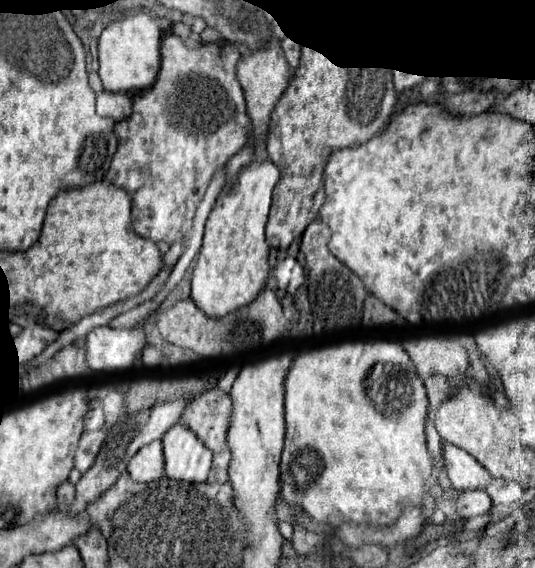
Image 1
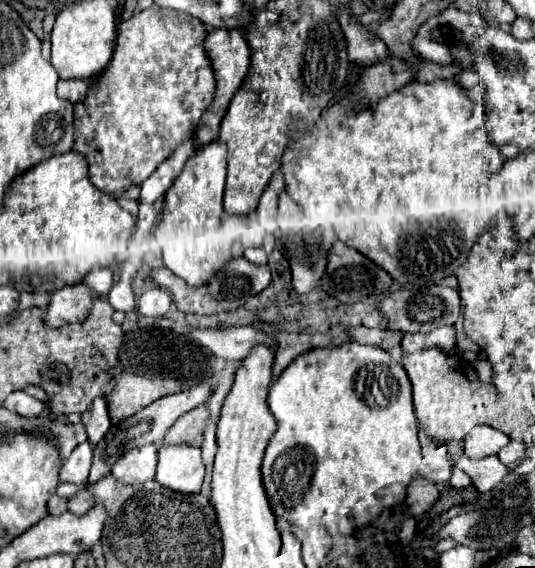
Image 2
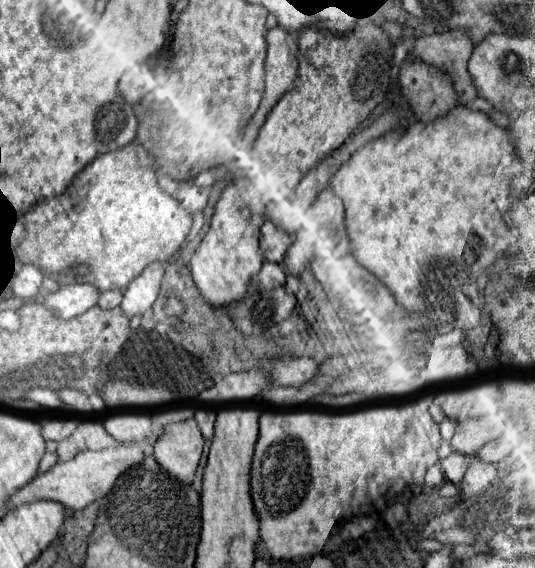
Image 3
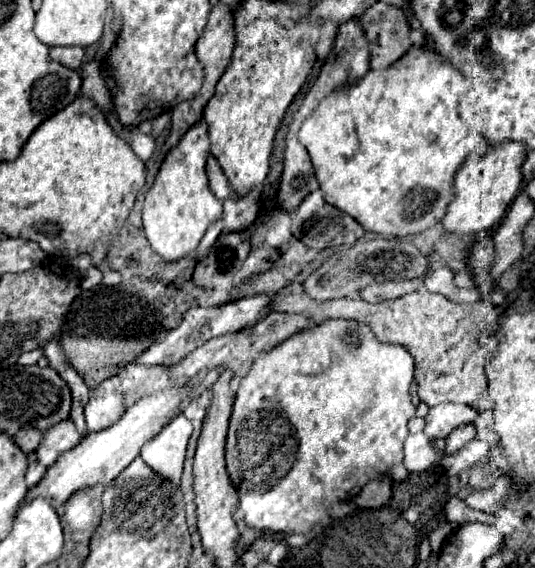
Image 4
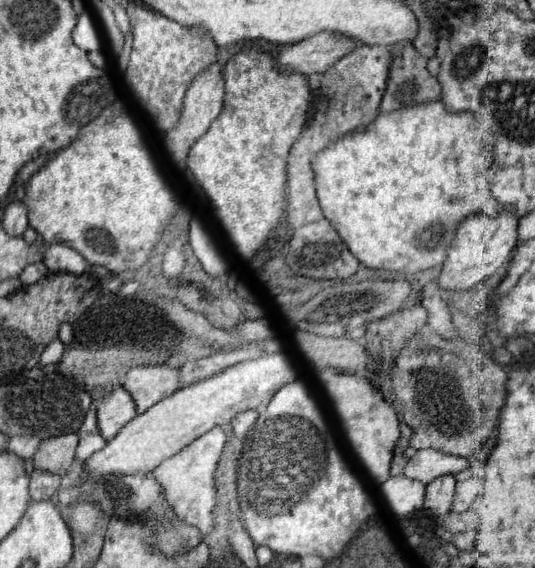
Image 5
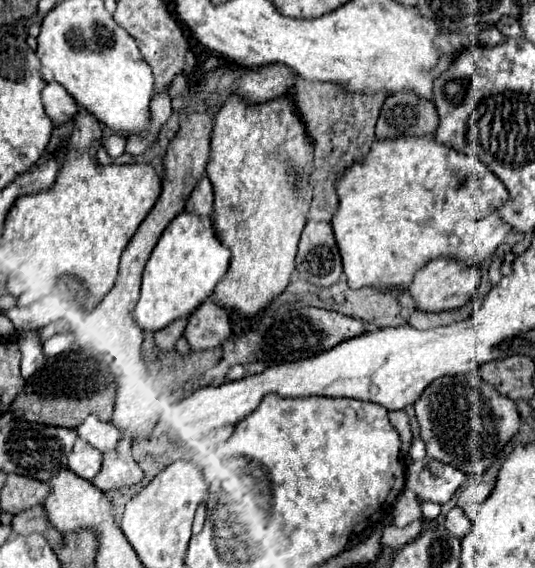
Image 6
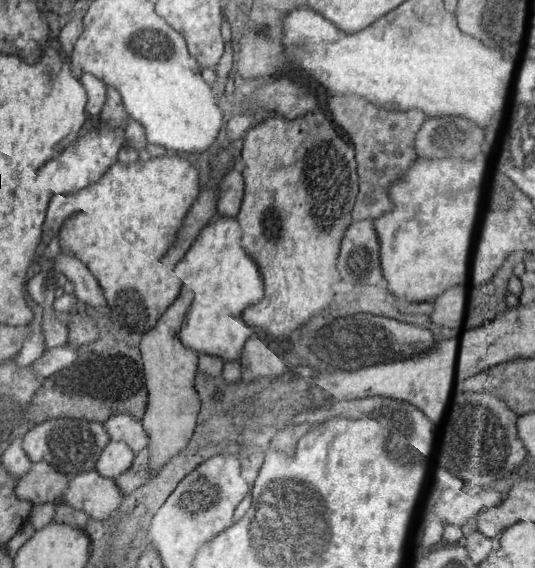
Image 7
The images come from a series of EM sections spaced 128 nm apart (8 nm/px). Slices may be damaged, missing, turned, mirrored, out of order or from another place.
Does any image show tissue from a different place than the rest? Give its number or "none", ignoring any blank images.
none

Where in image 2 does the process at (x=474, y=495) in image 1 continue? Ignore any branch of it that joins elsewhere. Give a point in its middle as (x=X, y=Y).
(x=487, y=474)

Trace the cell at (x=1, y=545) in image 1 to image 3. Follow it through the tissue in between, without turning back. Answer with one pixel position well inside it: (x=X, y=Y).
(x=75, y=483)

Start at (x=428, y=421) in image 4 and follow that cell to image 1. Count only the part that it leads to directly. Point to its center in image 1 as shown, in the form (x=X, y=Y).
(x=465, y=472)

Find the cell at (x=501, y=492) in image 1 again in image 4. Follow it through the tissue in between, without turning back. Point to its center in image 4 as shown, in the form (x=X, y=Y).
(x=464, y=434)

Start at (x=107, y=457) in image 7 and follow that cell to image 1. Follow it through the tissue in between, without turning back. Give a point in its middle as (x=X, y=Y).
(x=148, y=466)

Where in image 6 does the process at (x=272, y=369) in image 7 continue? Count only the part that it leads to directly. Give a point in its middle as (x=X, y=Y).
(x=209, y=327)

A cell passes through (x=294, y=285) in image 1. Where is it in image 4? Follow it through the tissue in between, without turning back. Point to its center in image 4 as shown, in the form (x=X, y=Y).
(x=218, y=181)

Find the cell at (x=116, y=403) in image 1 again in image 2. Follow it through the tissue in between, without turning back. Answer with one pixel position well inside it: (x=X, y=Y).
(x=96, y=420)

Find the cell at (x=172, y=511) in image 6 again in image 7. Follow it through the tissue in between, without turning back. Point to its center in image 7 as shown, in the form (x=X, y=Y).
(x=202, y=506)

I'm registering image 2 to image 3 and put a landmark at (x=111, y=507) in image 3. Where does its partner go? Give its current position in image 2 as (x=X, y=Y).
(x=122, y=545)

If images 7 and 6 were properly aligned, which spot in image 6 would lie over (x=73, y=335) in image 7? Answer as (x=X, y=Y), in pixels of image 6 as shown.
(x=35, y=343)

